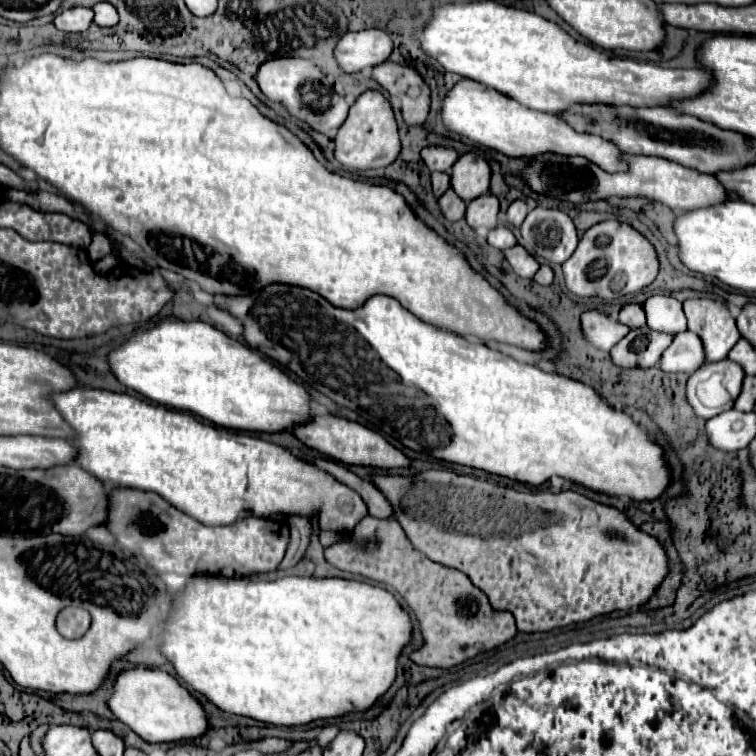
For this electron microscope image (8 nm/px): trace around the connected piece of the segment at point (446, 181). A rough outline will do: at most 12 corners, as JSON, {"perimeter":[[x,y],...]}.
{"perimeter":[[432,172],[432,192],[436,198],[450,188],[448,174]]}

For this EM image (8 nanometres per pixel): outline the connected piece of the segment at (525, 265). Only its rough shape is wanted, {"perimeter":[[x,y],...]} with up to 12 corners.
{"perimeter":[[520,244],[506,250],[520,278],[532,278],[540,264]]}

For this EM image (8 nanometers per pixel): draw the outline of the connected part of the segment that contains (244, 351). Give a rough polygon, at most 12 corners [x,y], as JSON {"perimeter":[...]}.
{"perimeter":[[200,320],[108,354],[120,384],[216,426],[278,432],[308,392]]}

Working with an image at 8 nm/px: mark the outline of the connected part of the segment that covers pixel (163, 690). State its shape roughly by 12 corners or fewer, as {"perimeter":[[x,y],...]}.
{"perimeter":[[168,672],[114,676],[106,706],[146,742],[196,738],[202,706]]}

